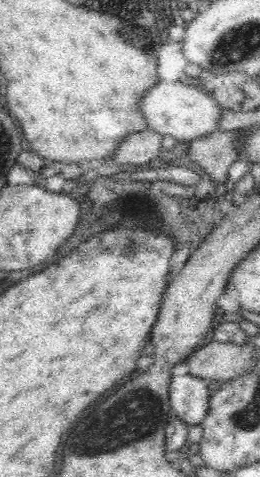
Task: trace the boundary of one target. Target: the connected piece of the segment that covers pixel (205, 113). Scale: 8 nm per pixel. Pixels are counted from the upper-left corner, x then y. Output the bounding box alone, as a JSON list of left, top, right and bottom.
[138,82,222,142]

